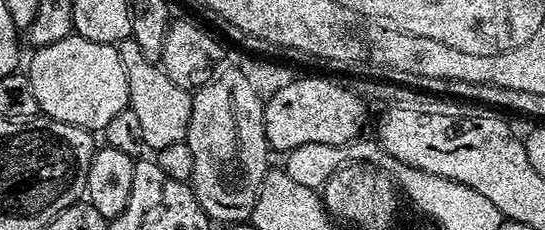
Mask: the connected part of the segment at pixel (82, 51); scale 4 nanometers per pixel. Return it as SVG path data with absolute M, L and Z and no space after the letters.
M73 34L62 38L62 42L35 49L31 54L32 61L28 68L26 64L26 74L38 97L41 113L51 120L86 128L96 134L114 118L114 114L128 107L126 66L117 45L90 42Z

